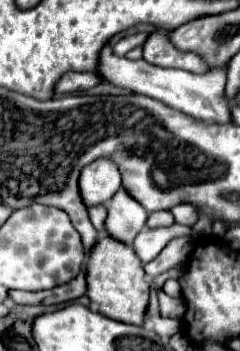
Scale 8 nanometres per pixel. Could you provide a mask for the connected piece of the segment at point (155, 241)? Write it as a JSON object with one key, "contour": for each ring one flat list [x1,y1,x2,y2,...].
{"contour":[[173,224,173,226,167,226,167,228,145,228,137,234,135,242,133,242,133,248,135,248,135,254,139,256,139,260,143,264,151,262,173,238,179,238,179,236,189,236,191,234,191,228,189,226,183,226,183,224]]}

